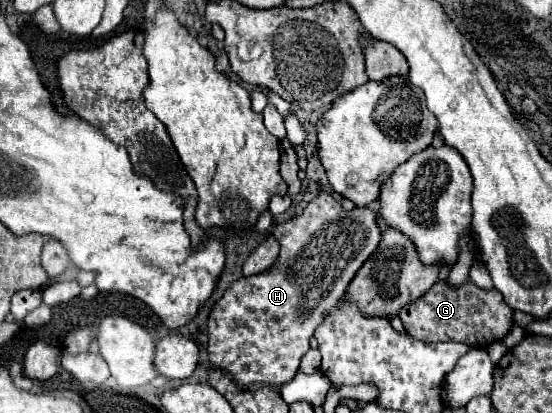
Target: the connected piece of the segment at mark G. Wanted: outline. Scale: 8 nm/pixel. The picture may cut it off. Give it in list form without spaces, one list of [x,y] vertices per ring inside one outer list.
[[[436,281],[422,299],[402,307],[398,313],[406,333],[426,343],[454,341],[467,344],[473,348],[488,347],[494,341],[504,339],[514,323],[514,311],[502,299],[498,289],[484,291],[472,281],[462,283],[460,287],[450,287],[448,281]]]

